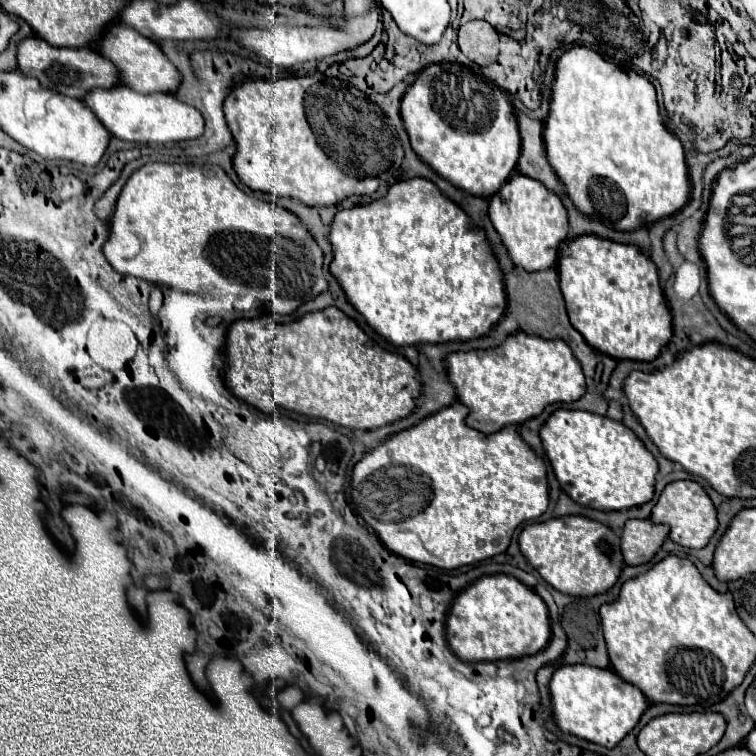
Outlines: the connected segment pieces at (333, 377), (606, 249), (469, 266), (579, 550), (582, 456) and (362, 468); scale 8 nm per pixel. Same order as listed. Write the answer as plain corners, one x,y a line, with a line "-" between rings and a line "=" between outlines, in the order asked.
337,307
309,313
301,319
286,323
276,323
270,314
257,319
233,321
225,335
225,357
225,387
237,399
261,409
261,383
269,383
271,399
279,407
325,419
349,429
375,429
385,423
403,419
415,407
415,399
421,393
413,365
405,357
375,345
359,329
359,325
=
581,235
563,245
557,259
557,269
569,321
595,351
613,359
653,361
659,355
661,347
671,339
671,313
659,287
657,267
637,247
593,235
=
429,179
397,181
381,199
339,211
331,223
329,243
335,253
329,271
341,285
347,301
365,317
369,327
393,345
475,339
487,335
501,311
505,311
501,271
489,251
485,231
=
567,515
545,523
531,523
519,535
519,549
533,569
557,591
573,597
591,597
605,593
615,585
623,559
619,551
619,537
599,521
=
557,409
541,425
539,437
561,489
575,503
599,511
619,511
651,501
657,461
623,423
587,411
=
463,403
443,407
421,423
391,435
379,447
367,451
353,467
349,495
353,511
361,515
391,553
407,561
457,569
489,559
509,547
513,531
523,521
537,519
549,505
545,463
523,443
515,427
485,435
465,425
467,413

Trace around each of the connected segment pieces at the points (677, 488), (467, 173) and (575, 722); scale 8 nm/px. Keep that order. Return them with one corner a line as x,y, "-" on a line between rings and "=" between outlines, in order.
673,481
669,483
657,505
651,511
651,521
653,523
663,523
669,525
669,539
681,547
689,547
689,549
701,549
709,543
711,535
717,529
717,511
711,503
711,499
707,497
707,493
703,491
703,487
695,481
=
435,63
425,67
401,99
401,119
409,135
411,147
419,155
419,159
427,163
445,181
469,195
491,197
499,191
503,181
511,175
513,167
517,165
521,137
513,107
507,101
505,91
499,89
493,81
489,81
479,69
461,63
=
561,665
549,681
549,695
553,719
561,733
569,733
609,749
613,749
637,725
649,705
637,687
625,683
611,669
597,669
591,665

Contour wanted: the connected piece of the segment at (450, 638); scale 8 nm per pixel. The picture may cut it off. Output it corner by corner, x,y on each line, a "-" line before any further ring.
487,575
461,591
447,615
447,643
465,663
517,659
541,651
551,639
549,611
543,599
511,575

